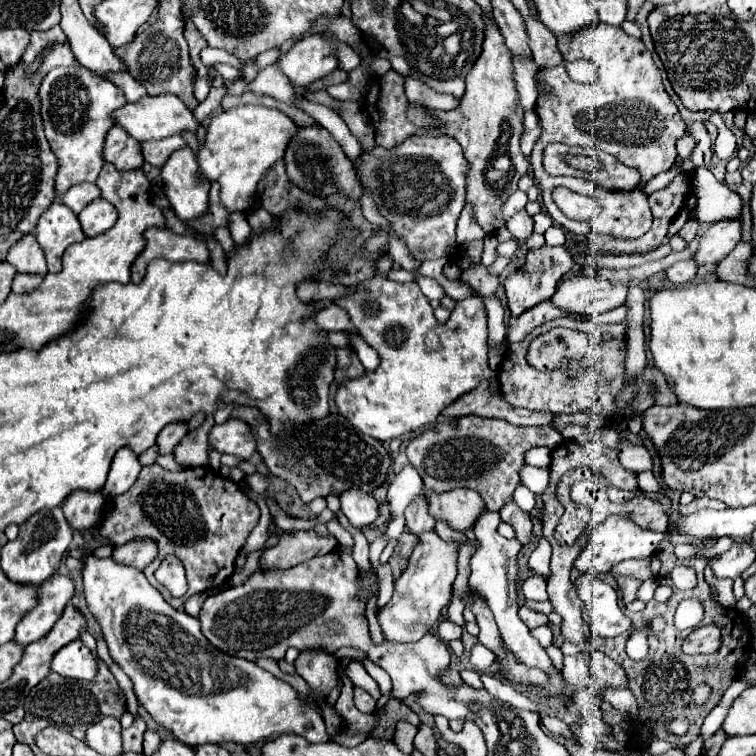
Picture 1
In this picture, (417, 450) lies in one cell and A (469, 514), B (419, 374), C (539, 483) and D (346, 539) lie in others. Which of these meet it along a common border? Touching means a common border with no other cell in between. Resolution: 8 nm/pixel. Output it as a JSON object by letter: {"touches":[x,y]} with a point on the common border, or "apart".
{"A":{"touches":[460,487]},"B":{"touches":[422,430]},"C":{"touches":[519,474]},"D":"apart"}

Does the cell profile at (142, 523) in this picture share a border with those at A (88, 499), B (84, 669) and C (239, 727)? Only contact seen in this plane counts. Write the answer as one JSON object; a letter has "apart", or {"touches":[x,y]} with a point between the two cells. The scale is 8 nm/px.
{"A":{"touches":[103,514]},"B":"apart","C":{"touches":[160,592]}}

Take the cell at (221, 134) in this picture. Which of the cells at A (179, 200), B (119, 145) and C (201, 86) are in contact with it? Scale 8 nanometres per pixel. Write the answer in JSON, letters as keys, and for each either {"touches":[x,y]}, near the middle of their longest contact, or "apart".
{"A":{"touches":[197,171]},"B":"apart","C":"apart"}

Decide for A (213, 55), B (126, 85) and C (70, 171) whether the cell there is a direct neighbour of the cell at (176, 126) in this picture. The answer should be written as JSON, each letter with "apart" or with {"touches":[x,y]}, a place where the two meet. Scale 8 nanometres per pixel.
{"A":"apart","B":{"touches":[136,100]},"C":{"touches":[113,111]}}

